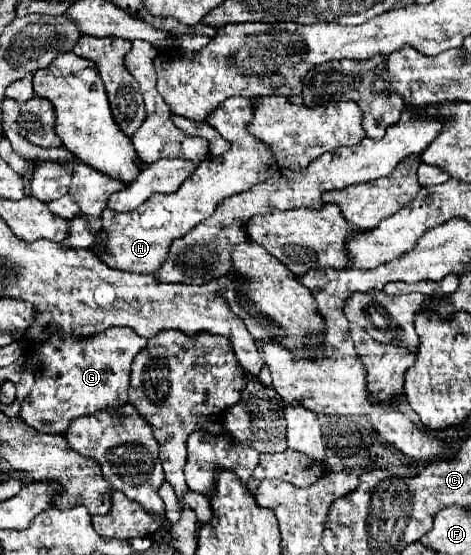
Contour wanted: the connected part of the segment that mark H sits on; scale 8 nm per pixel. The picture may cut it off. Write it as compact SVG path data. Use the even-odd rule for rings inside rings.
M230 97L214 113L206 117L206 121L212 127L218 127L218 133L232 141L232 147L212 159L204 159L200 167L182 183L182 187L172 195L154 195L140 207L132 211L102 211L102 229L108 235L108 247L106 253L102 253L102 261L106 265L112 265L122 271L132 273L154 273L160 269L162 261L166 259L166 253L174 239L184 237L188 231L192 231L202 219L210 217L216 207L242 191L248 191L258 181L272 177L278 171L278 163L274 157L274 151L248 133L248 123L254 117L254 101L252 97Z

